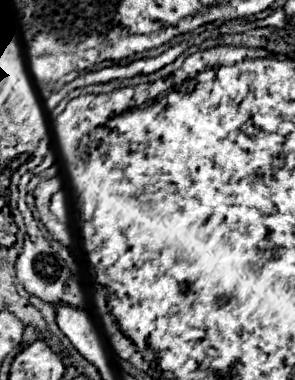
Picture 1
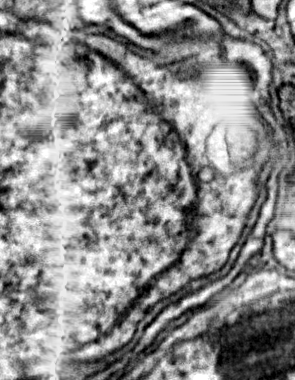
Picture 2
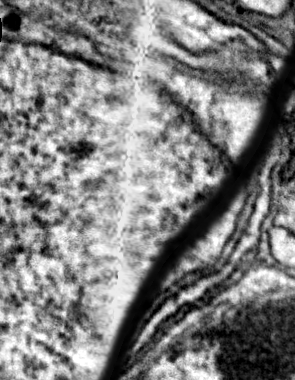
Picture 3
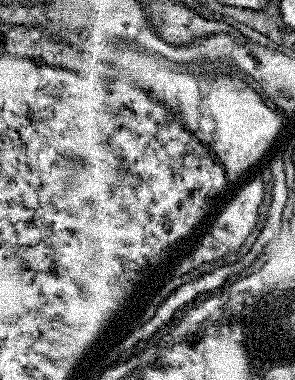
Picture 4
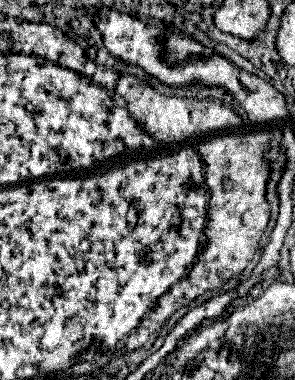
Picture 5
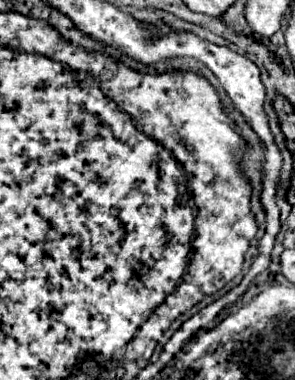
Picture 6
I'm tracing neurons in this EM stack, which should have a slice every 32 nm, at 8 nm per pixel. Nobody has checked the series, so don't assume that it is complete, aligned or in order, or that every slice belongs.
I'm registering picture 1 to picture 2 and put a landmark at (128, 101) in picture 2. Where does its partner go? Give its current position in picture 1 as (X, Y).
(125, 292)

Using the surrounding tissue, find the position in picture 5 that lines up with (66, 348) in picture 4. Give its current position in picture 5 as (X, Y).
(32, 313)

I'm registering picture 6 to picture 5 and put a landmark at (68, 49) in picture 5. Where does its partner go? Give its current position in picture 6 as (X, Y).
(41, 37)

